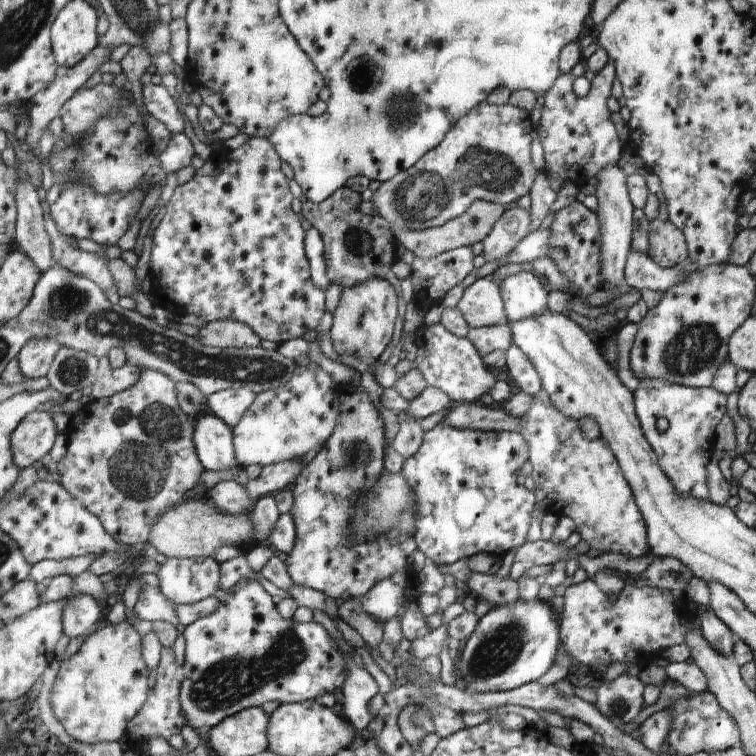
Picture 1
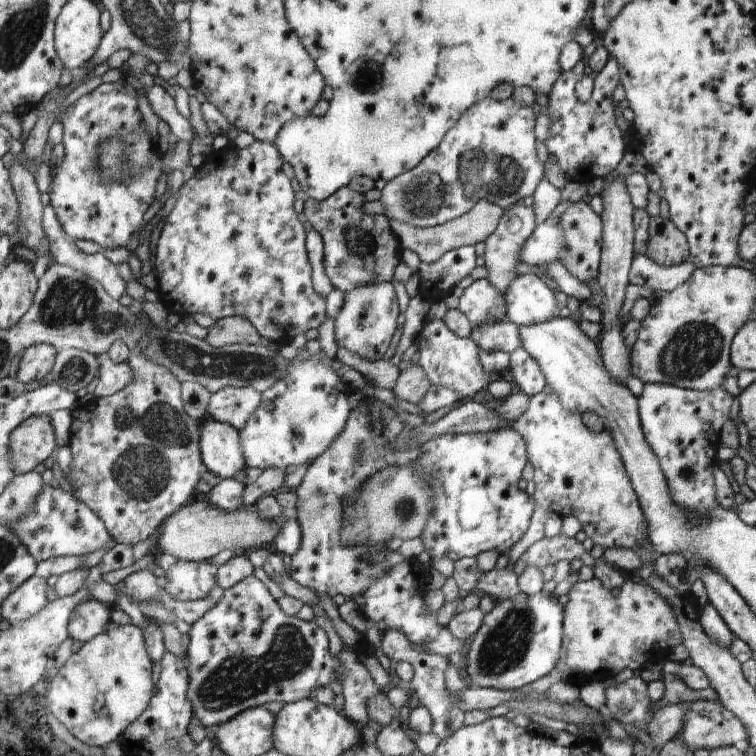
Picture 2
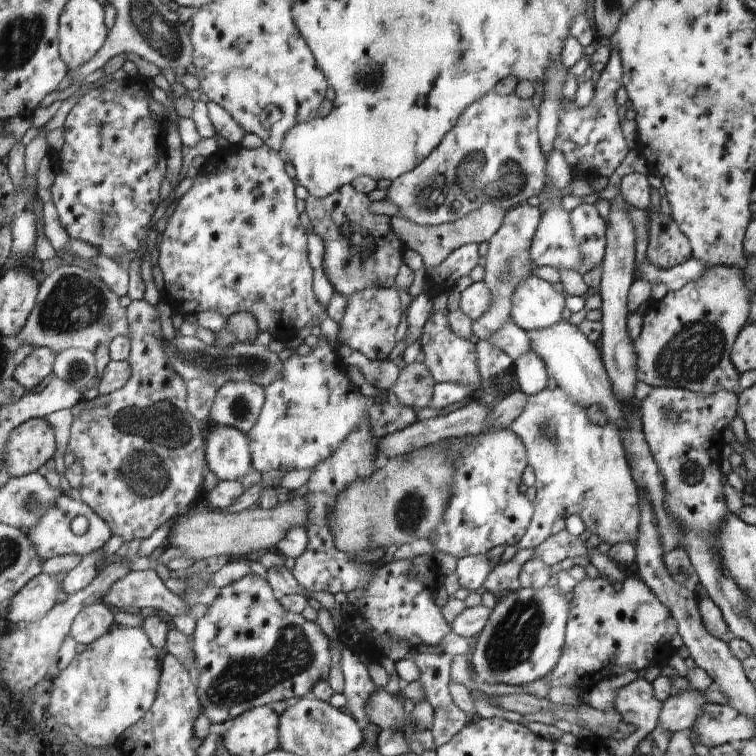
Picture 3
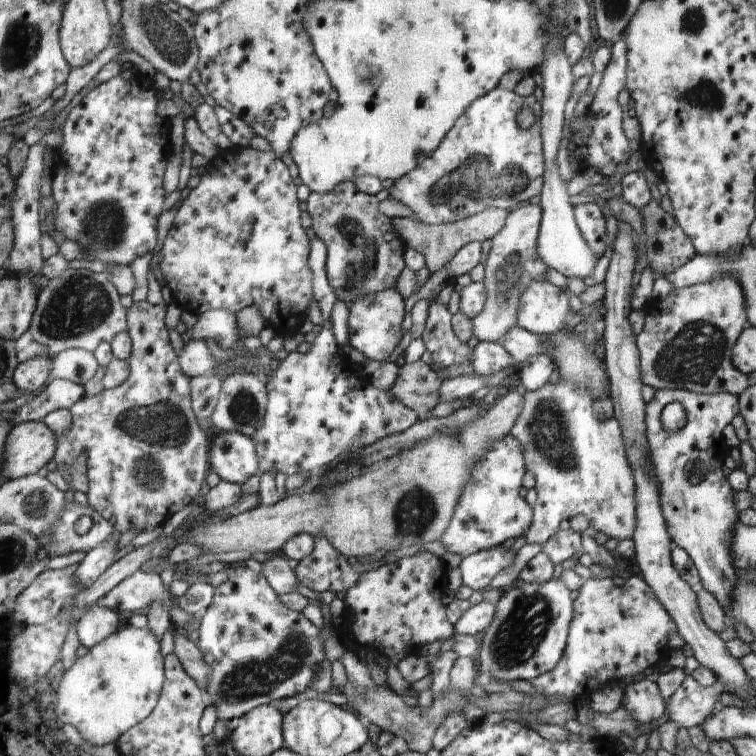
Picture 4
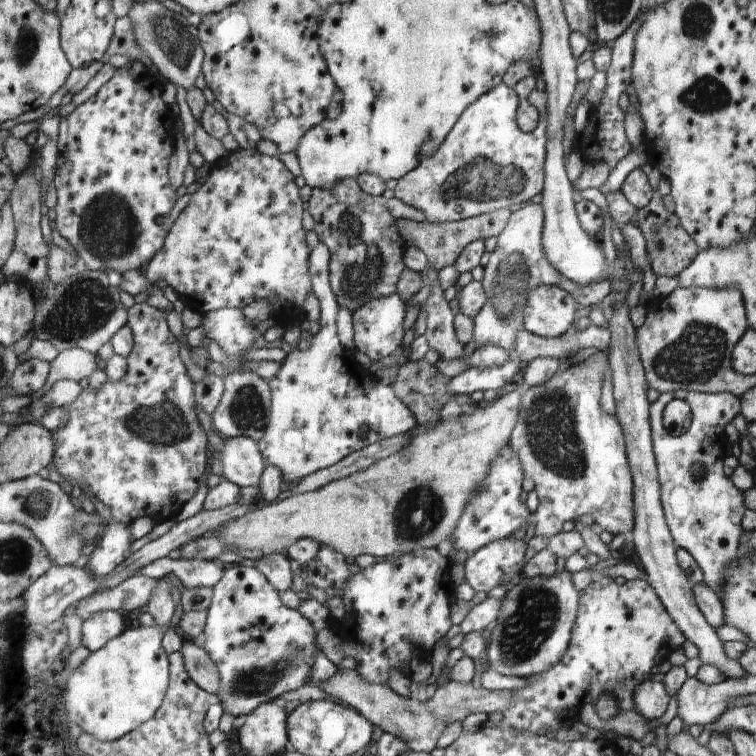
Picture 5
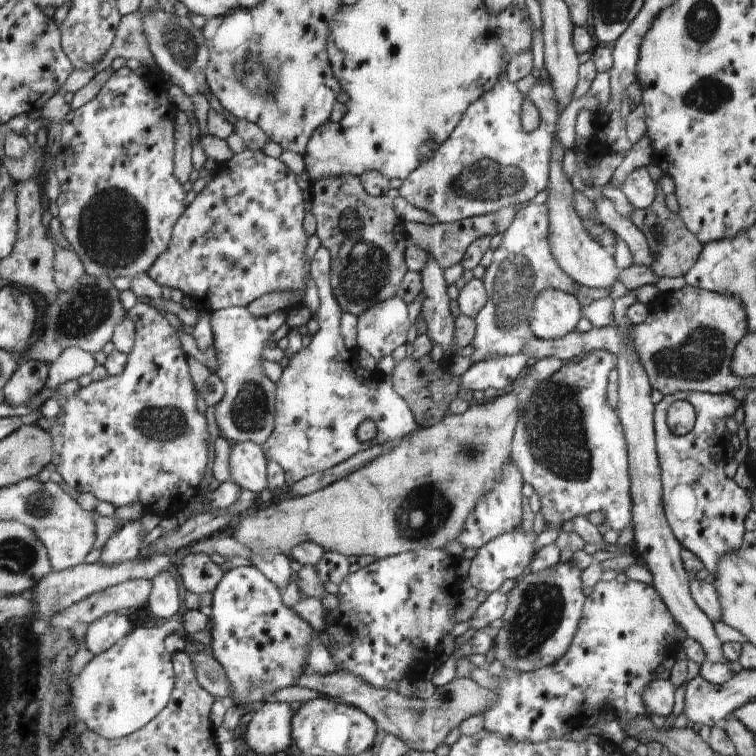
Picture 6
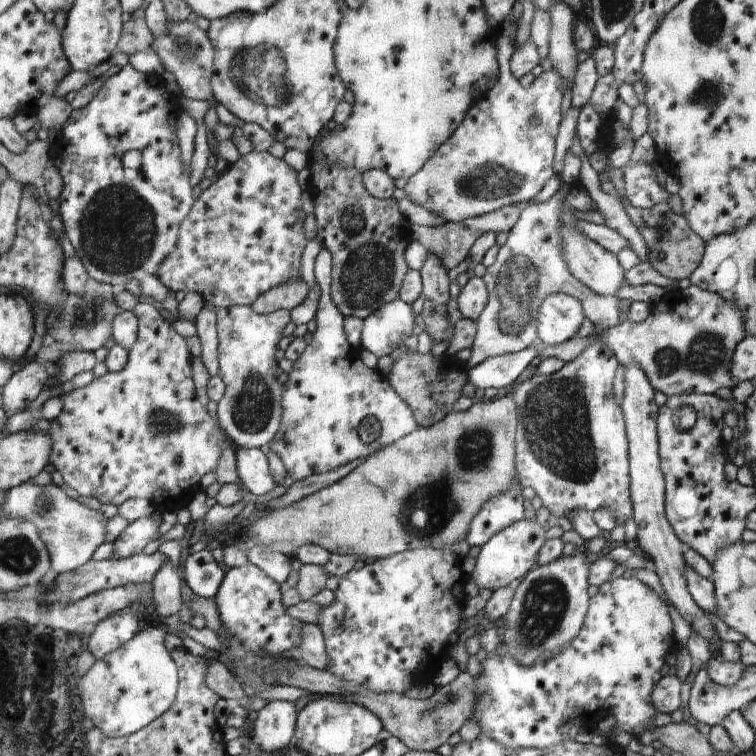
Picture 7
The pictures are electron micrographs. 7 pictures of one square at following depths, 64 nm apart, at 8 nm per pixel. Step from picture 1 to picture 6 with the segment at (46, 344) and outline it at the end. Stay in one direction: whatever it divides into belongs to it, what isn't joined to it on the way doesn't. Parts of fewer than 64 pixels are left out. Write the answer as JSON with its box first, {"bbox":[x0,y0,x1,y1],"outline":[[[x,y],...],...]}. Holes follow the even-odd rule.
{"bbox":[4,359,50,406],"outline":[[[30,359],[21,365],[4,388],[6,402],[14,406],[32,400],[42,392],[50,376],[47,362]]]}

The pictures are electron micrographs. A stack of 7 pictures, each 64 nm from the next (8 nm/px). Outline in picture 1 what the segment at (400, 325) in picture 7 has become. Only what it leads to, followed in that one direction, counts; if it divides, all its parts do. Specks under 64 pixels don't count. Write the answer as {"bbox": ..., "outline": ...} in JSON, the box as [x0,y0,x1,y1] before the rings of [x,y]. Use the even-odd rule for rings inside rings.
{"bbox":[329,278,398,365],"outline":[[[375,278],[354,285],[352,289],[343,288],[340,302],[332,314],[333,323],[329,330],[334,352],[356,356],[365,365],[374,365],[390,342],[398,316],[396,306],[398,296],[387,279]]]}

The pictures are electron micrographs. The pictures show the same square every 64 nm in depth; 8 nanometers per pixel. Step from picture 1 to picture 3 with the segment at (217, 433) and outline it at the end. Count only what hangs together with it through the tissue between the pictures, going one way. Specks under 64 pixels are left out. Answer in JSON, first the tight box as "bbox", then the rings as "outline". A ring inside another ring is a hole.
{"bbox":[210,424,253,481],"outline":[[[211,424],[210,468],[220,481],[240,480],[253,468],[252,452],[246,435],[234,427]]]}

